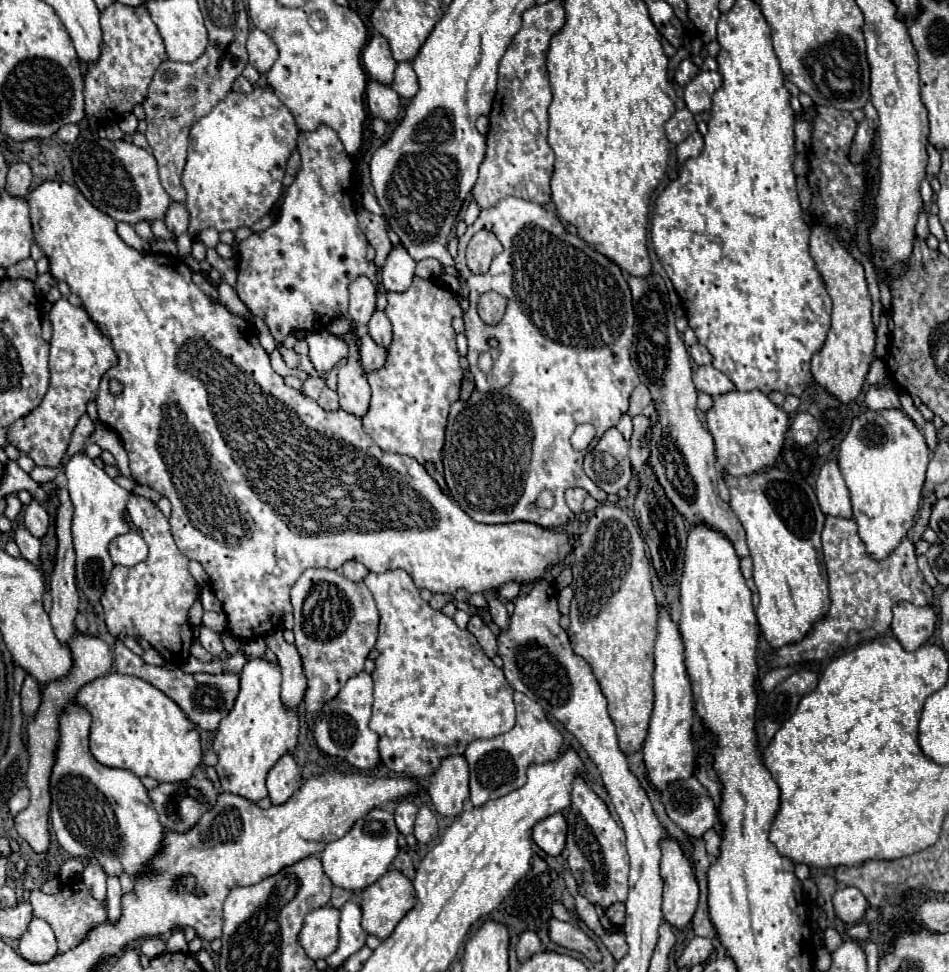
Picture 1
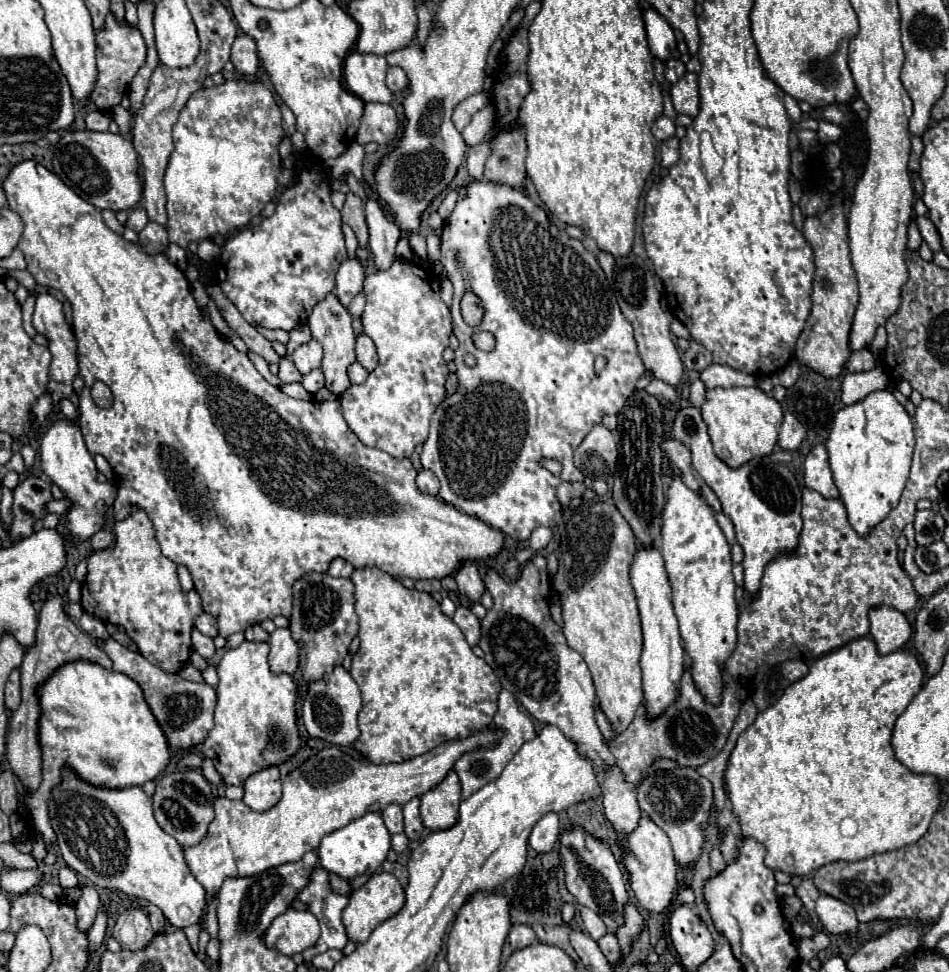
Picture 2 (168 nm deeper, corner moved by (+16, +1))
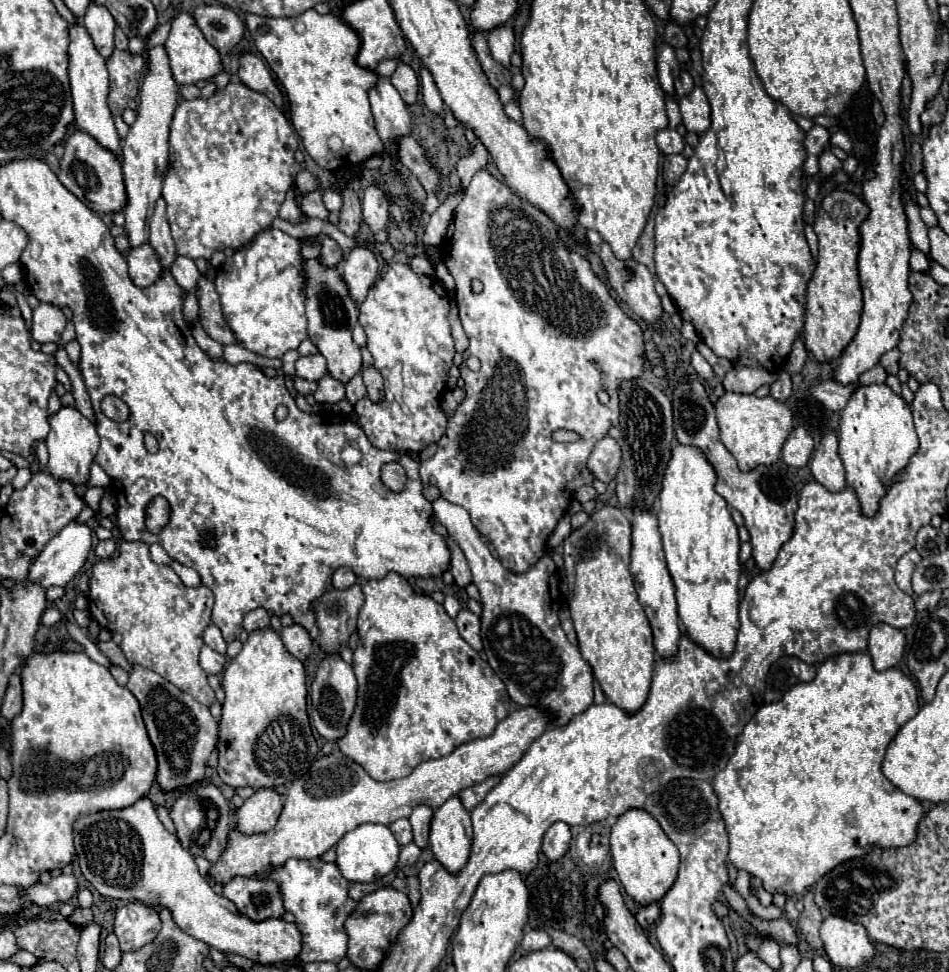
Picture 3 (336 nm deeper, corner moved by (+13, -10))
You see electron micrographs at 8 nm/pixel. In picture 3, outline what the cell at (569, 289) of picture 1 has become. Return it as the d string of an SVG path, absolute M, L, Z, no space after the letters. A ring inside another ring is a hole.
M479 170L471 184L465 190L465 196L461 200L461 204L455 208L455 216L449 222L447 228L447 236L441 244L441 254L443 254L443 262L449 268L451 276L455 278L457 284L457 306L459 306L459 316L461 316L461 324L465 328L465 334L469 338L469 348L463 352L463 364L461 364L461 378L465 380L465 400L457 406L455 414L449 418L447 422L447 430L445 436L441 436L439 440L439 448L437 452L421 462L421 480L425 484L431 484L435 488L439 488L441 496L453 504L463 506L473 524L477 526L477 530L481 532L481 536L485 536L497 550L499 560L503 562L503 566L515 574L527 572L543 554L545 554L545 540L551 536L551 532L555 530L559 518L567 512L569 504L571 504L571 490L575 492L579 486L583 484L591 484L591 472L587 470L587 458L595 446L595 442L599 442L611 426L617 424L619 420L619 400L617 400L617 386L619 380L631 380L635 376L641 374L643 370L643 360L641 354L645 350L643 344L643 332L637 326L637 322L627 316L617 302L609 296L605 284L591 272L589 262L579 256L577 252L567 250L567 246L563 244L563 240L557 234L557 226L553 224L553 220L549 216L545 216L539 208L535 208L531 202L521 200L519 196L515 196L503 182L499 182L495 176L491 176L487 170ZM477 278L483 282L483 292L481 294L473 294L471 292L471 280ZM545 316L565 316L565 326L555 326L549 318ZM469 356L477 356L481 360L481 370L479 372L471 372L465 366L465 360ZM599 390L607 390L609 394L609 404L603 406L597 400L597 392ZM555 430L575 430L577 434L581 434L583 438L577 442L553 442L553 432Z

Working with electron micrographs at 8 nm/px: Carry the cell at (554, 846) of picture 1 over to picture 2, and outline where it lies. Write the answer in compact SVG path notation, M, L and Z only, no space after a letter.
M548 813L544 815L532 829L530 837L528 837L528 843L534 851L538 853L548 853L552 851L554 843L558 841L558 835L560 835L560 823L558 823L558 817L556 813Z

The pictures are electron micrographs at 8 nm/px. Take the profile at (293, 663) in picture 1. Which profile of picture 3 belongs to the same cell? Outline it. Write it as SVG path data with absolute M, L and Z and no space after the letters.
M291 624L291 626L283 628L281 636L283 636L283 642L285 642L287 650L289 650L293 656L297 656L297 658L301 658L301 660L305 660L305 658L309 656L311 646L313 646L313 640L309 638L309 632L303 630L303 626Z

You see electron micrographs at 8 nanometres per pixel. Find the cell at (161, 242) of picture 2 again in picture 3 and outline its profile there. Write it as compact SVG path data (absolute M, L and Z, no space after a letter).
M143 244L131 250L127 256L127 264L129 264L129 278L139 288L151 286L161 274L159 256L155 254L155 250L149 244Z

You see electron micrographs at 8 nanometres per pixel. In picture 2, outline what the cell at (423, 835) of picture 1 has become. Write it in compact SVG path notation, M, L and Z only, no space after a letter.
M414 797L410 799L406 805L404 805L404 835L410 839L410 841L418 841L420 835L422 835L422 819L420 819L420 799Z

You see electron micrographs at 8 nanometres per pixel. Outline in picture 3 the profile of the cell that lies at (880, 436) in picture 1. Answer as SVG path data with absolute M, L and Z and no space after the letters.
M859 384L841 414L839 454L845 464L847 484L855 488L863 514L873 516L877 512L879 500L887 492L895 474L907 466L917 448L919 438L915 434L909 404L887 384Z

